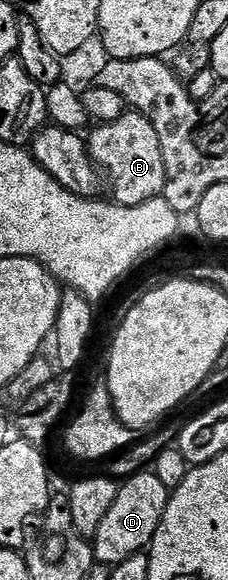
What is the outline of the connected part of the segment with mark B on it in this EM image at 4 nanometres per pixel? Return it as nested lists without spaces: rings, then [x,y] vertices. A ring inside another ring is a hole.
[[[127,110],[115,122],[97,124],[94,129],[87,136],[87,147],[94,164],[107,177],[108,187],[109,184],[113,187],[112,203],[126,208],[158,199],[165,191],[167,170],[163,166],[159,134],[155,134],[155,126],[151,126],[149,119],[139,111]]]

